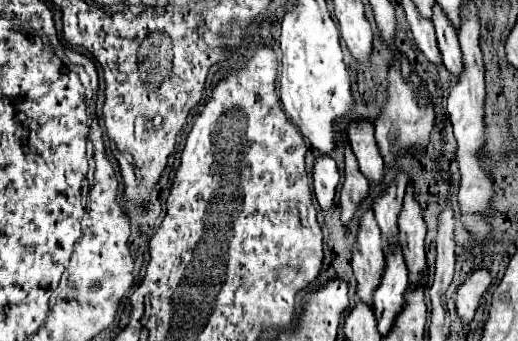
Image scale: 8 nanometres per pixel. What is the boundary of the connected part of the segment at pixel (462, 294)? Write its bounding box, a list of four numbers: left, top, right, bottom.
[457,268,491,322]

